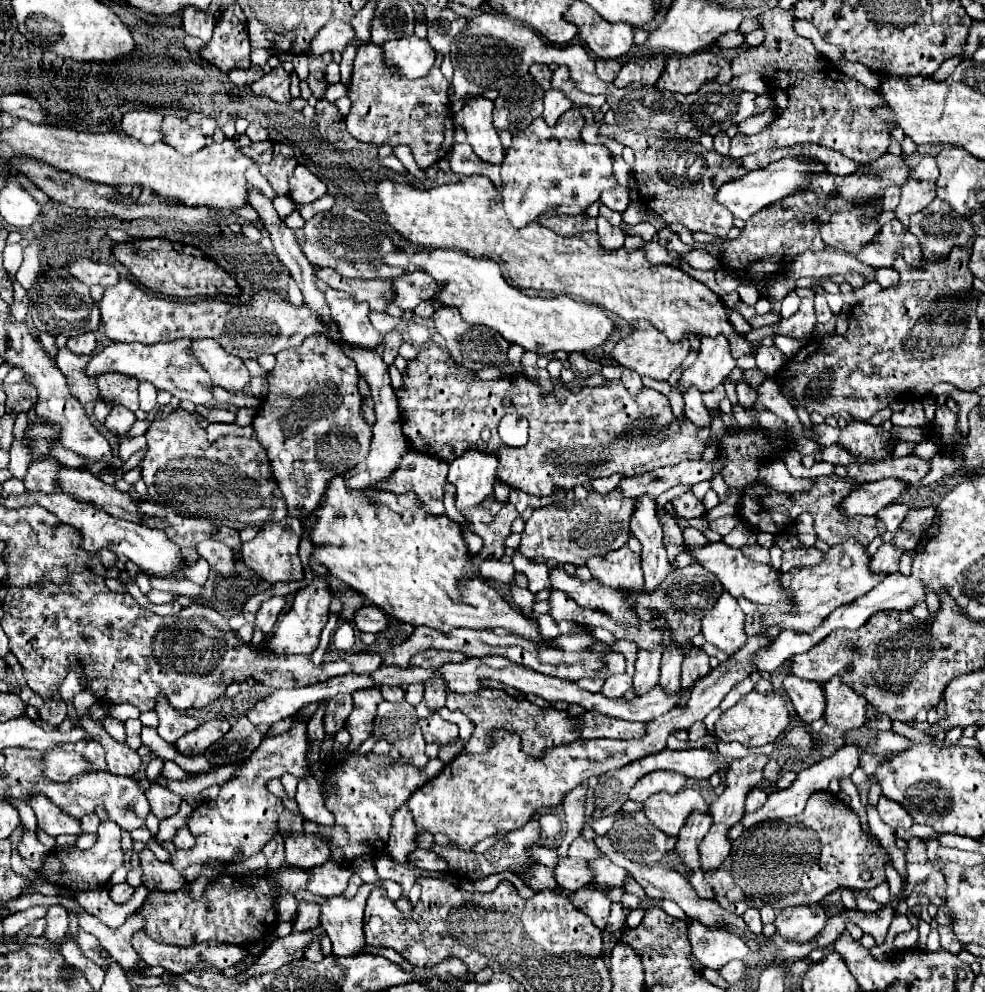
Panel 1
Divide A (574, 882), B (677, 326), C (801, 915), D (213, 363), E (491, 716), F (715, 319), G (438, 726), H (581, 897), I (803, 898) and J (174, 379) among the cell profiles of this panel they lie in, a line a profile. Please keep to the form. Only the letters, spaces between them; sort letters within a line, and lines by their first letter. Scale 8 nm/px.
A
B F
C
D
E
G
H
I
J

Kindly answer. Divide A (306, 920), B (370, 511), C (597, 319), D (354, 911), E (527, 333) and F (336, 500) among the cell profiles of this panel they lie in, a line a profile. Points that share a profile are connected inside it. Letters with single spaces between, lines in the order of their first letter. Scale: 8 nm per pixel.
A
B F
C E
D

